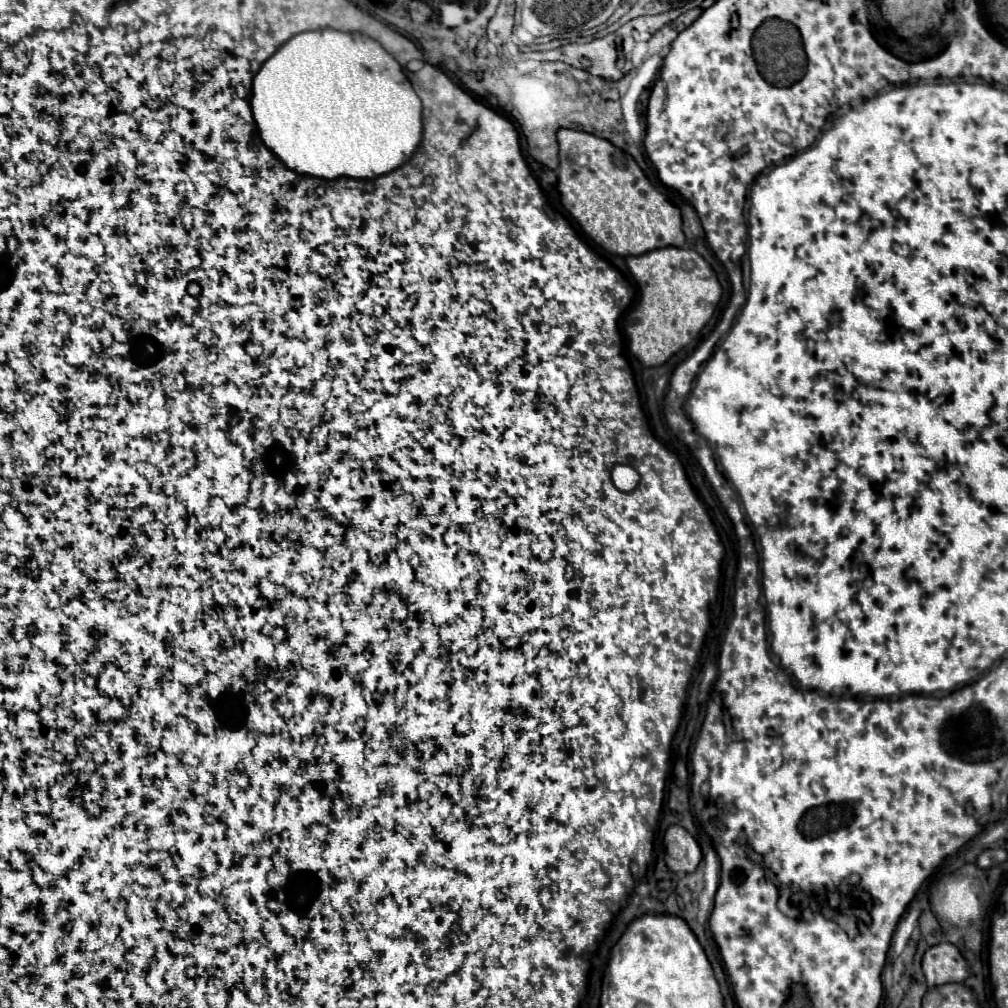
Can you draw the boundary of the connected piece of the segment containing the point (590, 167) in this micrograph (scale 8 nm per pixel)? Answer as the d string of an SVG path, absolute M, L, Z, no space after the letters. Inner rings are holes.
M560 129L558 131L558 143L560 143L560 167L558 167L558 193L564 209L580 223L582 231L594 239L602 249L606 249L612 255L628 257L628 255L642 255L652 249L660 247L682 247L686 237L682 233L682 219L680 209L674 207L642 173L642 169L636 165L636 161L624 153L622 149L614 147L610 141L600 139L596 135L590 135L586 131L576 129ZM586 155L588 165L580 167L576 165L576 157Z

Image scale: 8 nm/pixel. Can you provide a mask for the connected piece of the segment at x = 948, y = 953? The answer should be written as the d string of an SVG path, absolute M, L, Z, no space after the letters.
M938 943L924 953L922 969L930 987L944 983L964 983L968 969L960 951L952 943Z

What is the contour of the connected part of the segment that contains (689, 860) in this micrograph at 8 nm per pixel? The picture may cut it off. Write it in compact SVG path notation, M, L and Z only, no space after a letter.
M680 825L668 827L664 833L664 847L666 847L666 865L674 873L692 873L696 871L702 851L694 837Z

